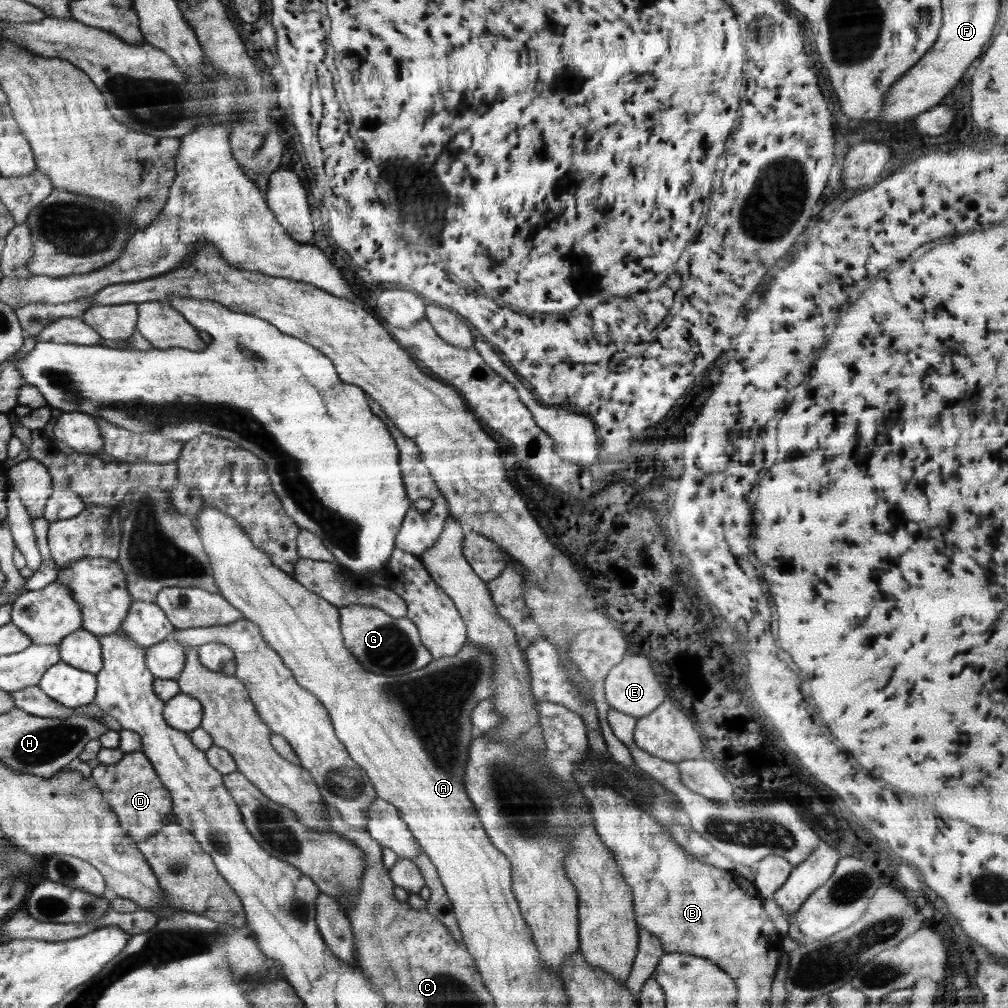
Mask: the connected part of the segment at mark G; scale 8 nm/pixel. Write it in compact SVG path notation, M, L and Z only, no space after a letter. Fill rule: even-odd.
M362 605L339 607L339 613L344 644L368 672L396 677L420 670L433 659L408 617L394 618L383 610Z

